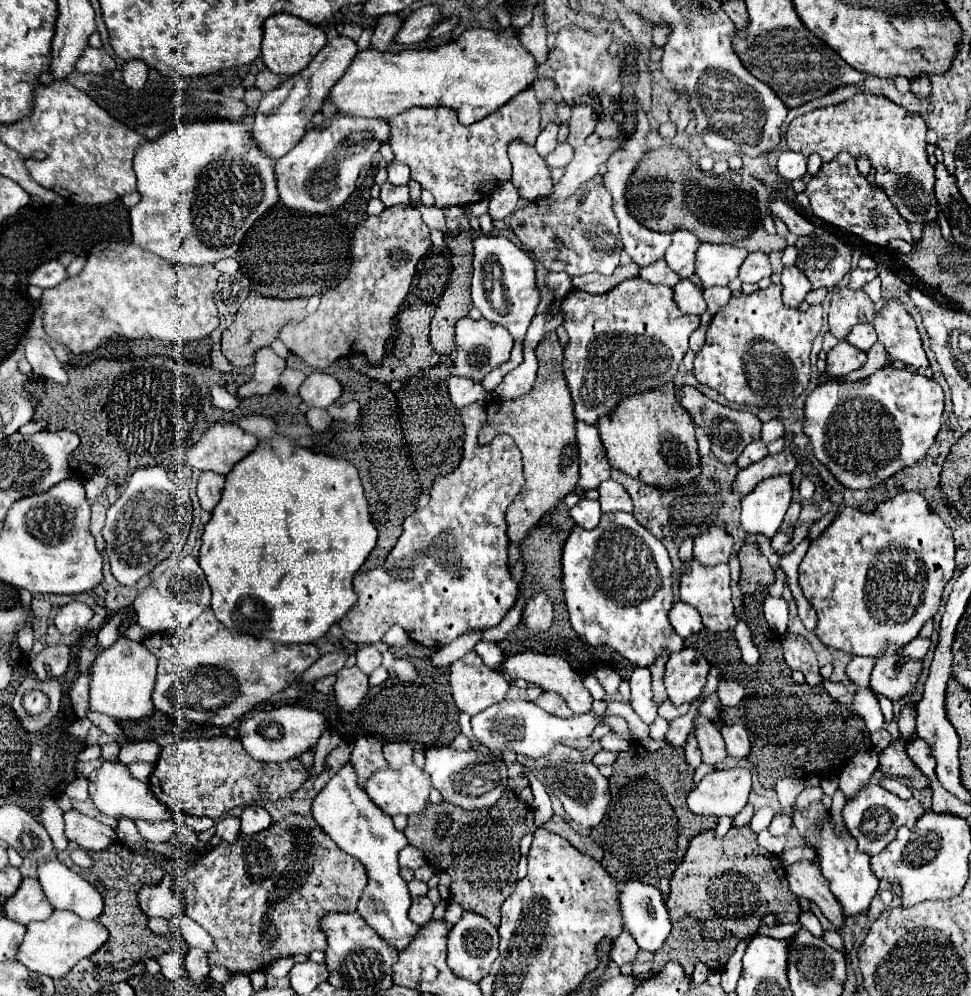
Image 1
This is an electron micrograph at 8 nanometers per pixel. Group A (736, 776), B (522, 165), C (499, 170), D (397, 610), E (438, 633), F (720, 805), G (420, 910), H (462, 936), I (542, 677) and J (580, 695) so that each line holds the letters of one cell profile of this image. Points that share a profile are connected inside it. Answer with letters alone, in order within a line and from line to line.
A F
B
C
D E
G
H
I J

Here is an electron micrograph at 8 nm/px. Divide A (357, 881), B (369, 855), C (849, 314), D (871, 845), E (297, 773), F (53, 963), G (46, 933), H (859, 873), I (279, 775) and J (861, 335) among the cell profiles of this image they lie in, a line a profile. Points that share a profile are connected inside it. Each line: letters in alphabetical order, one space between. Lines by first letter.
A
B
C
D
E I
F G
H
J

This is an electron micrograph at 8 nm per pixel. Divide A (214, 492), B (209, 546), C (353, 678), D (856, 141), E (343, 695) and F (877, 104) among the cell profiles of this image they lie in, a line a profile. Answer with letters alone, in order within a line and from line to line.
A
B
C E
D F

